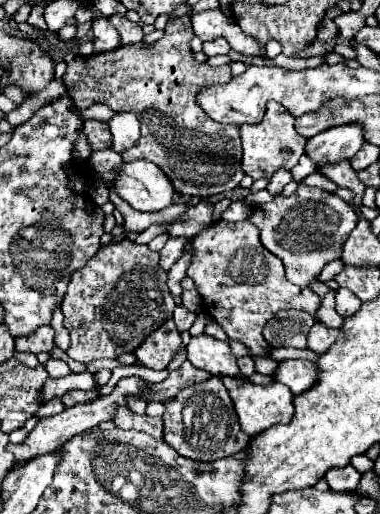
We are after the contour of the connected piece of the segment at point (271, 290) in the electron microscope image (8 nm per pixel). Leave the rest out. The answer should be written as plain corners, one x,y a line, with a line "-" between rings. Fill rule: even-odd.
216,221
208,231
200,231
196,239
192,239
194,245
194,255
192,263
188,265
188,277
196,283
196,289
202,297
202,307
204,311
208,309
210,317
228,333
230,339
242,341
254,355
258,357
268,357
268,343
262,337
262,327
266,325
268,319
274,317
276,311
280,309
302,309
308,311
310,315
316,313
320,307
320,297
310,291
308,287
296,287
294,283
288,283
284,277
284,265
276,255
266,251
266,247
260,243
260,231
252,227
248,221

